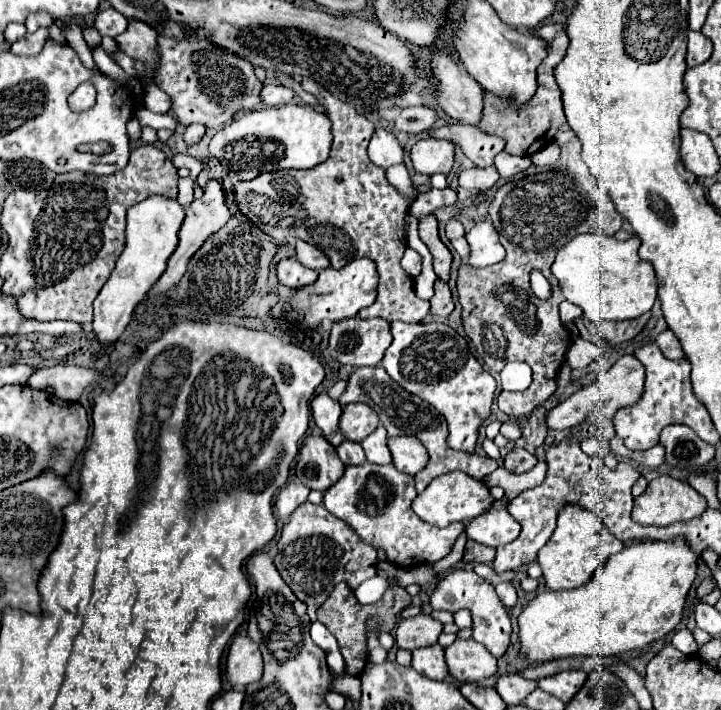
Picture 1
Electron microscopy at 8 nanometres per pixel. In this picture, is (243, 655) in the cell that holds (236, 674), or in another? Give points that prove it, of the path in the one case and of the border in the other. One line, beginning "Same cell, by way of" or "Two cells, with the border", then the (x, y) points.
Same cell, by way of (239, 672)

